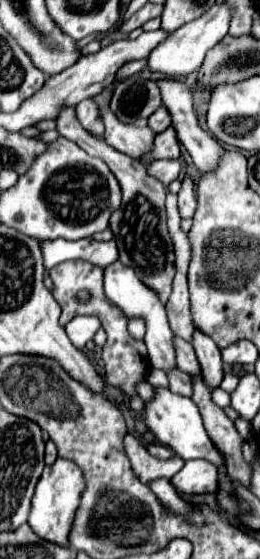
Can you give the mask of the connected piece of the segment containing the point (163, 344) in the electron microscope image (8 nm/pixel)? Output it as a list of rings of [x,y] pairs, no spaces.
[[[119,260],[105,266],[103,268],[105,272],[105,294],[107,298],[117,304],[127,316],[141,316],[145,318],[145,324],[147,324],[147,334],[145,334],[145,344],[147,344],[147,350],[149,350],[149,364],[153,368],[159,368],[163,370],[165,374],[169,374],[171,370],[177,368],[177,360],[175,360],[175,344],[173,344],[173,338],[175,334],[171,332],[169,328],[169,322],[167,322],[167,314],[165,314],[165,306],[159,302],[159,298],[155,298],[155,292],[147,286],[143,286],[143,282],[139,282],[139,278],[135,276],[135,272],[121,264]]]

